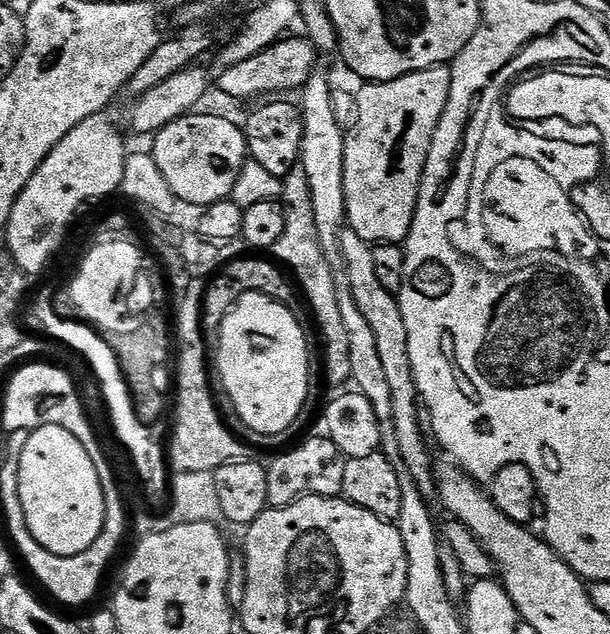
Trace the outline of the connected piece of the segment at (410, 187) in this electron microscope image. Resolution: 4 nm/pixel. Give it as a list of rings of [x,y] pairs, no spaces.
[[[436,64],[421,72],[411,72],[402,78],[393,80],[381,80],[379,82],[361,83],[356,92],[358,102],[358,122],[353,128],[347,129],[344,141],[346,142],[346,166],[344,167],[344,193],[346,194],[346,210],[348,211],[347,227],[352,228],[358,234],[358,238],[368,241],[375,246],[377,244],[398,244],[403,245],[410,234],[410,226],[414,222],[416,203],[420,197],[420,183],[424,177],[426,158],[430,154],[430,146],[434,138],[434,130],[438,130],[438,122],[446,110],[446,102],[450,98],[450,82],[452,81],[452,69],[448,64]]]

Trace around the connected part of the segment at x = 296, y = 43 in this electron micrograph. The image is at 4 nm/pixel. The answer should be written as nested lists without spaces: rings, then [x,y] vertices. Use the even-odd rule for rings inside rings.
[[[281,38],[257,56],[246,58],[246,62],[238,62],[236,66],[223,69],[219,73],[221,75],[218,80],[219,87],[223,88],[226,94],[244,102],[250,101],[251,96],[272,98],[277,94],[288,94],[284,92],[292,92],[295,88],[296,91],[303,89],[312,73],[317,71],[318,53],[315,46],[306,38],[288,39]]]

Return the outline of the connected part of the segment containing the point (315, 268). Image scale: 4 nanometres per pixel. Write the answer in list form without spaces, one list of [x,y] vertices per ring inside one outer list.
[[[299,166],[294,167],[290,170],[290,174],[286,174],[283,179],[284,189],[281,192],[280,200],[282,201],[285,209],[284,209],[284,217],[286,218],[286,226],[282,230],[282,238],[278,238],[278,242],[270,249],[271,255],[275,257],[277,261],[281,265],[287,266],[289,264],[292,267],[291,275],[295,277],[297,276],[300,279],[299,287],[302,289],[304,287],[304,292],[308,295],[308,304],[312,307],[312,312],[316,315],[316,320],[320,323],[320,332],[324,335],[324,364],[328,367],[328,380],[332,384],[344,384],[347,385],[350,380],[350,338],[346,338],[346,326],[342,322],[342,313],[338,310],[338,294],[334,294],[334,274],[330,270],[330,262],[326,262],[326,254],[322,254],[322,242],[318,242],[318,226],[314,222],[314,201],[310,199],[310,182],[306,179],[306,170],[302,170]]]

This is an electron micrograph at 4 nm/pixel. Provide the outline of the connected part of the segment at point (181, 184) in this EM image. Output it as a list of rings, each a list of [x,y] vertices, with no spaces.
[[[189,114],[170,122],[165,128],[155,133],[156,145],[150,148],[150,155],[158,162],[158,170],[162,170],[162,178],[170,182],[170,190],[174,190],[177,201],[188,204],[207,206],[227,200],[235,190],[236,179],[239,178],[245,161],[249,159],[248,144],[244,140],[244,129],[228,122],[224,118],[195,116]]]

